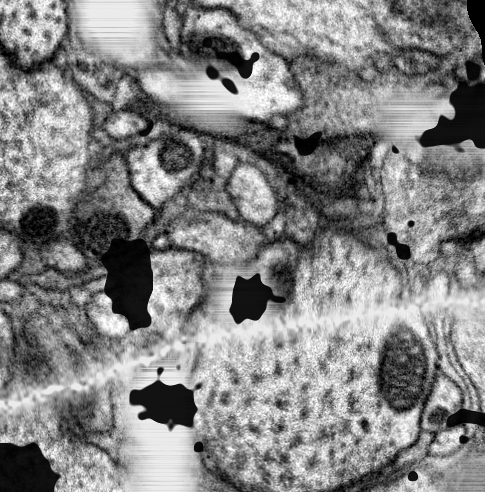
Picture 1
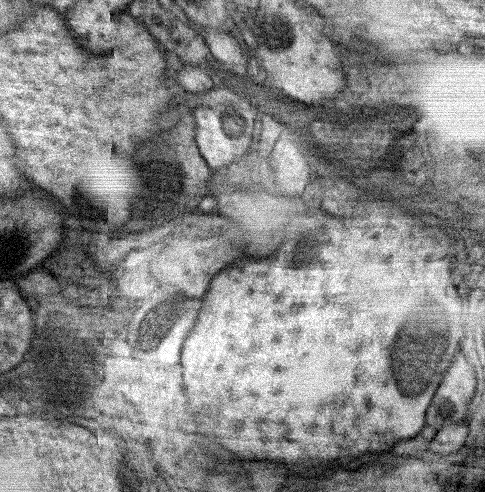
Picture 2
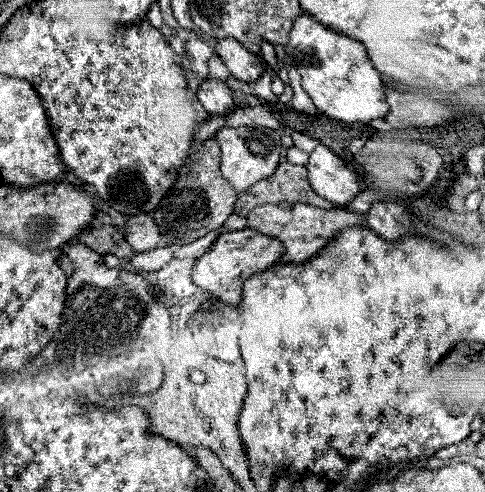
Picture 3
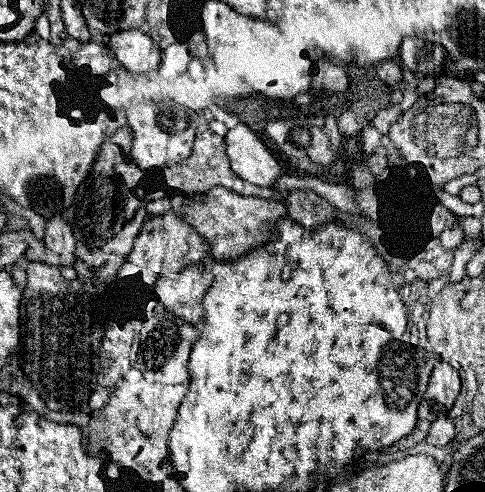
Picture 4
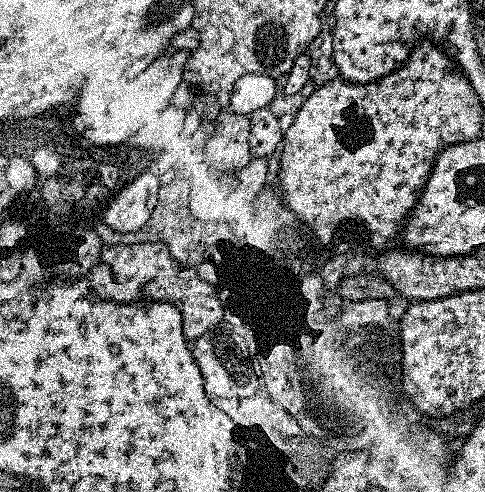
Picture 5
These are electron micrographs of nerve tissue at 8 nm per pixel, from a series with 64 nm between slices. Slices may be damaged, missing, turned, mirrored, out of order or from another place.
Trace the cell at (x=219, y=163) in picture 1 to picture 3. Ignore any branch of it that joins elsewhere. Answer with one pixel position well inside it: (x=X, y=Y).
(x=303, y=142)

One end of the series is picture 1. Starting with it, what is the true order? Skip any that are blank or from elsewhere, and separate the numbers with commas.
1, 2, 3, 4, 5

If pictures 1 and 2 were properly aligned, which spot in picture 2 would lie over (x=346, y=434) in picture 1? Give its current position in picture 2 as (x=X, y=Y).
(x=347, y=406)

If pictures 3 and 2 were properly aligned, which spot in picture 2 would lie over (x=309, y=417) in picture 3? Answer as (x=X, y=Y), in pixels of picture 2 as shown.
(x=259, y=412)

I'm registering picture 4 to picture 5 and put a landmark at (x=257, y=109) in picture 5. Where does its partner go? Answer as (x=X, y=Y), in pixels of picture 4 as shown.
(x=125, y=65)

